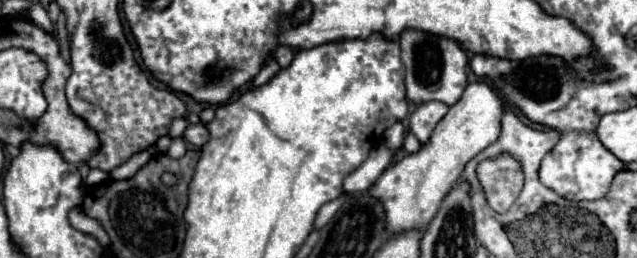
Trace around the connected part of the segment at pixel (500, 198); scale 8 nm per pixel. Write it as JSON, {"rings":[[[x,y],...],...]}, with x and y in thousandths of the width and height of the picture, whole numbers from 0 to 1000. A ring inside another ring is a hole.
{"rings":[[[788,593],[776,616],[760,616],[747,647],[747,678],[766,795],[779,826],[794,826],[823,717],[819,640],[801,593]]]}

